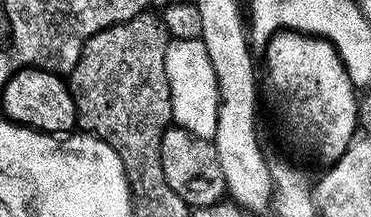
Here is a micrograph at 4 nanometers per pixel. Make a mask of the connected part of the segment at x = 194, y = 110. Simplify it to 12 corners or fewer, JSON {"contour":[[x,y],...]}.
{"contour":[[172,39],[175,126],[215,140],[220,90],[203,39]]}

